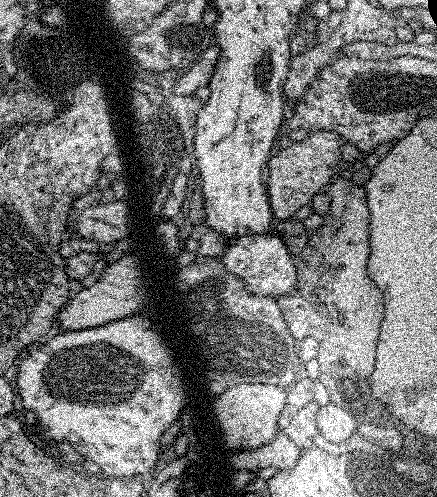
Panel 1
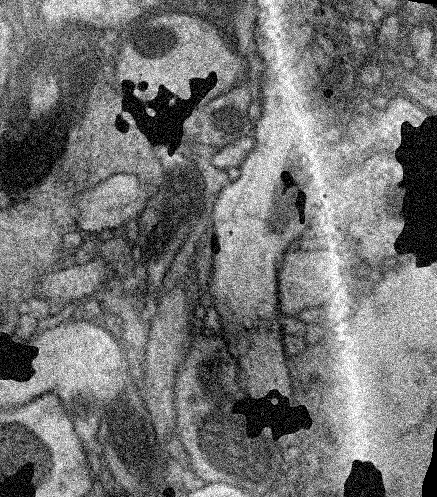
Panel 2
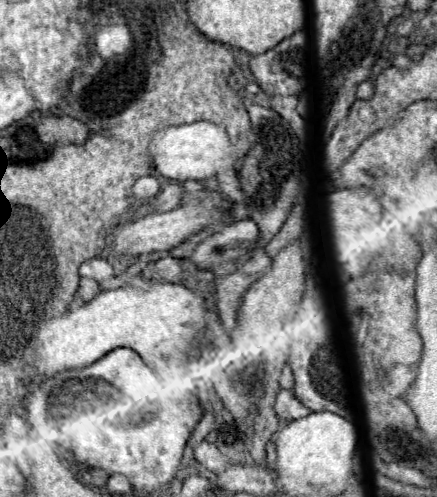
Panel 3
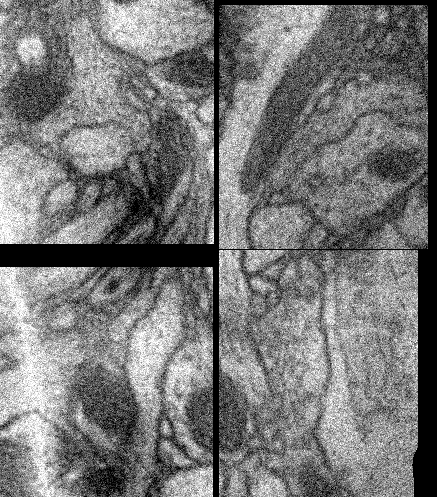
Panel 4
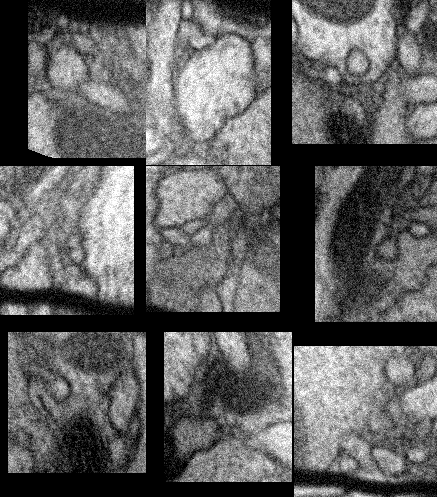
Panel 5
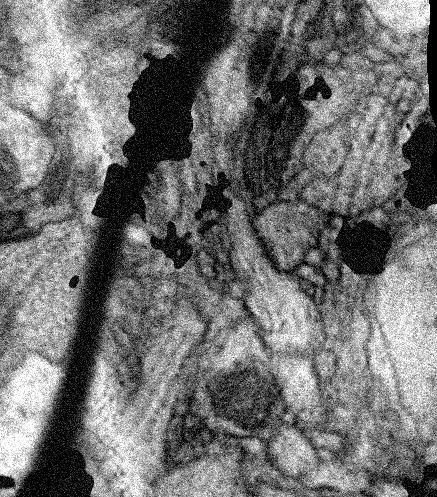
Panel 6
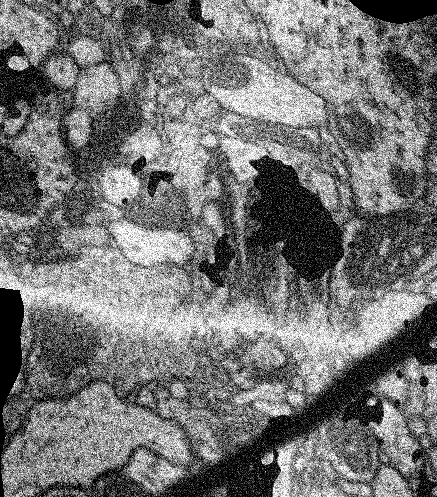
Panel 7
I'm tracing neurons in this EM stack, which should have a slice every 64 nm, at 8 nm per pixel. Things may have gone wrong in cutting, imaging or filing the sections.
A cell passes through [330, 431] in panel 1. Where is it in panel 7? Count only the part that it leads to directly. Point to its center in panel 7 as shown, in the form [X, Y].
[392, 494]

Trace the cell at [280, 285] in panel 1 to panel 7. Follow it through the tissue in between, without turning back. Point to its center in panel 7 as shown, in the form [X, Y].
[388, 426]

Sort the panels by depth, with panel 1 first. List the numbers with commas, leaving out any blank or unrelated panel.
1, 2, 3, 4, 5, 6, 7

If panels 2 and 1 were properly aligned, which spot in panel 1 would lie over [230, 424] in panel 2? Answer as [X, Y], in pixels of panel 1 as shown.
[232, 331]

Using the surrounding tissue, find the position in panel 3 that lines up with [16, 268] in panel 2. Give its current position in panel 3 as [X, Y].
[81, 220]

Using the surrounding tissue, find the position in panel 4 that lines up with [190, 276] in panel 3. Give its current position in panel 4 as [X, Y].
[85, 320]

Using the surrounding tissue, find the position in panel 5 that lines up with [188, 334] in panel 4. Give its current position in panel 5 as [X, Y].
[55, 283]

